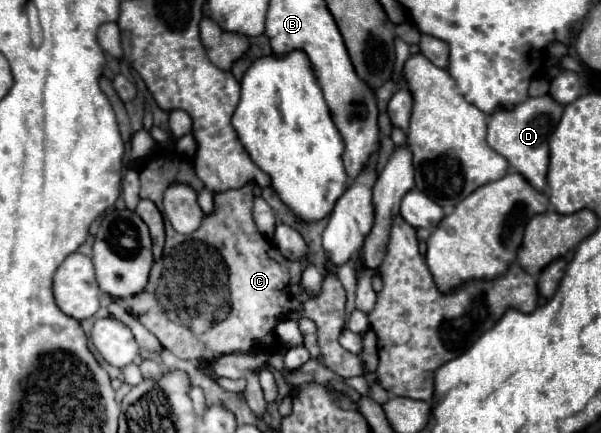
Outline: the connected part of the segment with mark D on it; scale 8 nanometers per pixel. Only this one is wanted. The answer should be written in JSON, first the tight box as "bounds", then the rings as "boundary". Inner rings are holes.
{"bounds":[487,94,563,192],"boundary":[[[549,94],[545,96],[529,96],[523,102],[515,104],[511,110],[505,106],[499,106],[491,116],[487,124],[487,142],[489,146],[505,156],[509,164],[523,174],[533,188],[539,192],[545,190],[545,178],[547,178],[547,166],[549,166],[549,136],[555,130],[557,122],[561,120],[563,106],[557,104]]]}

